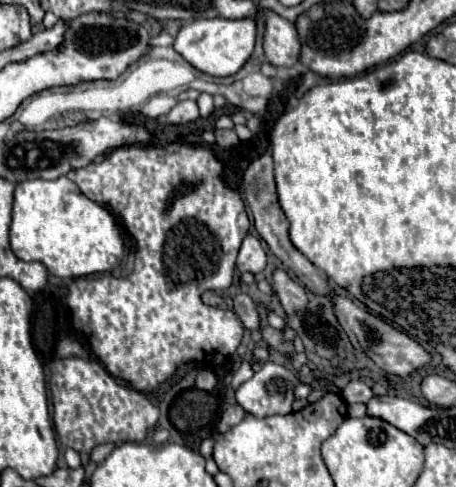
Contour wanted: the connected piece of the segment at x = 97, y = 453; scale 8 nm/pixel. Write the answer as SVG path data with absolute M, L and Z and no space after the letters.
M105 443L97 445L91 452L89 461L94 463L102 462L108 456L108 453L111 453L114 447L114 443Z

